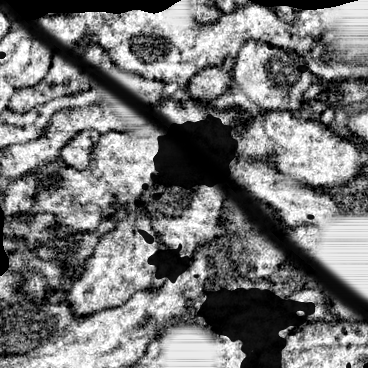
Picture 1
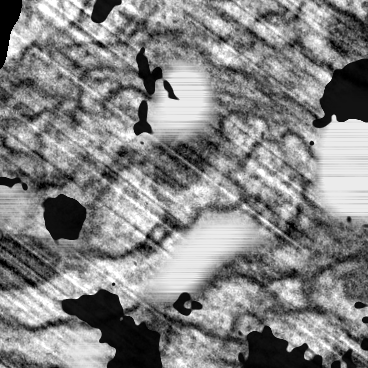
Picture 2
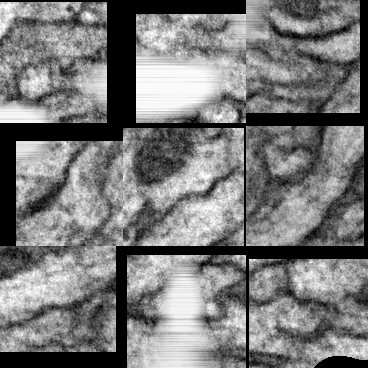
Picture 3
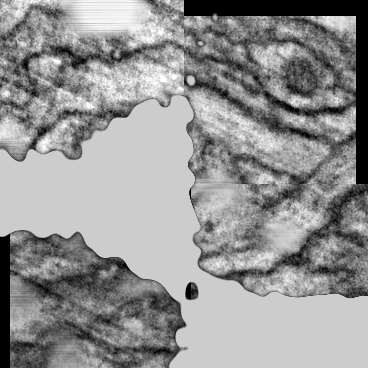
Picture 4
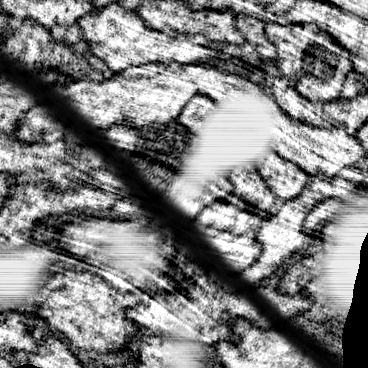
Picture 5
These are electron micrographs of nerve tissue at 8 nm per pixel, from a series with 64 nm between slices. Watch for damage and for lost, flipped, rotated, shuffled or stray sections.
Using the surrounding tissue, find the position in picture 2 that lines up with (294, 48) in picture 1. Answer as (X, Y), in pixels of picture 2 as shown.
(353, 12)

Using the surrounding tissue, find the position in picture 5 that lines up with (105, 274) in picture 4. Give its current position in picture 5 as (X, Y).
(127, 207)

